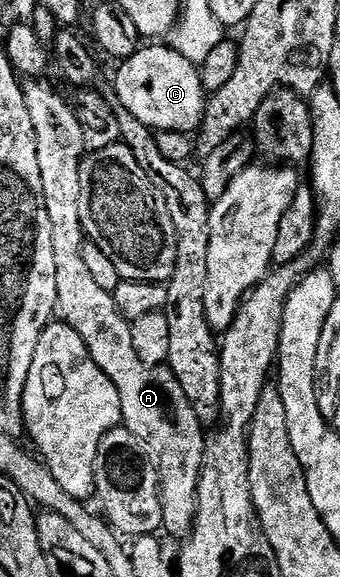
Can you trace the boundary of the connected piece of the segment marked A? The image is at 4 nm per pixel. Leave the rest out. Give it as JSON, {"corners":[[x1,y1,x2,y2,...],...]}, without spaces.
{"corners":[[30,79,23,84,25,103,32,116,37,133,37,153,40,157,38,176,53,229,53,249,56,258,57,310,61,318,88,345,92,361,116,385,120,393,122,423,129,427,140,441,144,441,160,460,164,472,164,487,169,493,162,496,162,526,165,534,189,536,198,516,198,482,206,461,207,436,202,436,204,425,196,417,196,409,188,401,180,381,170,372,169,366,145,367,136,357,132,345,131,320,125,319,116,309,114,296,96,285,88,265,84,265,82,245,86,237,84,228,84,179,82,161,86,157,80,123,75,108,46,83,44,79]]}

